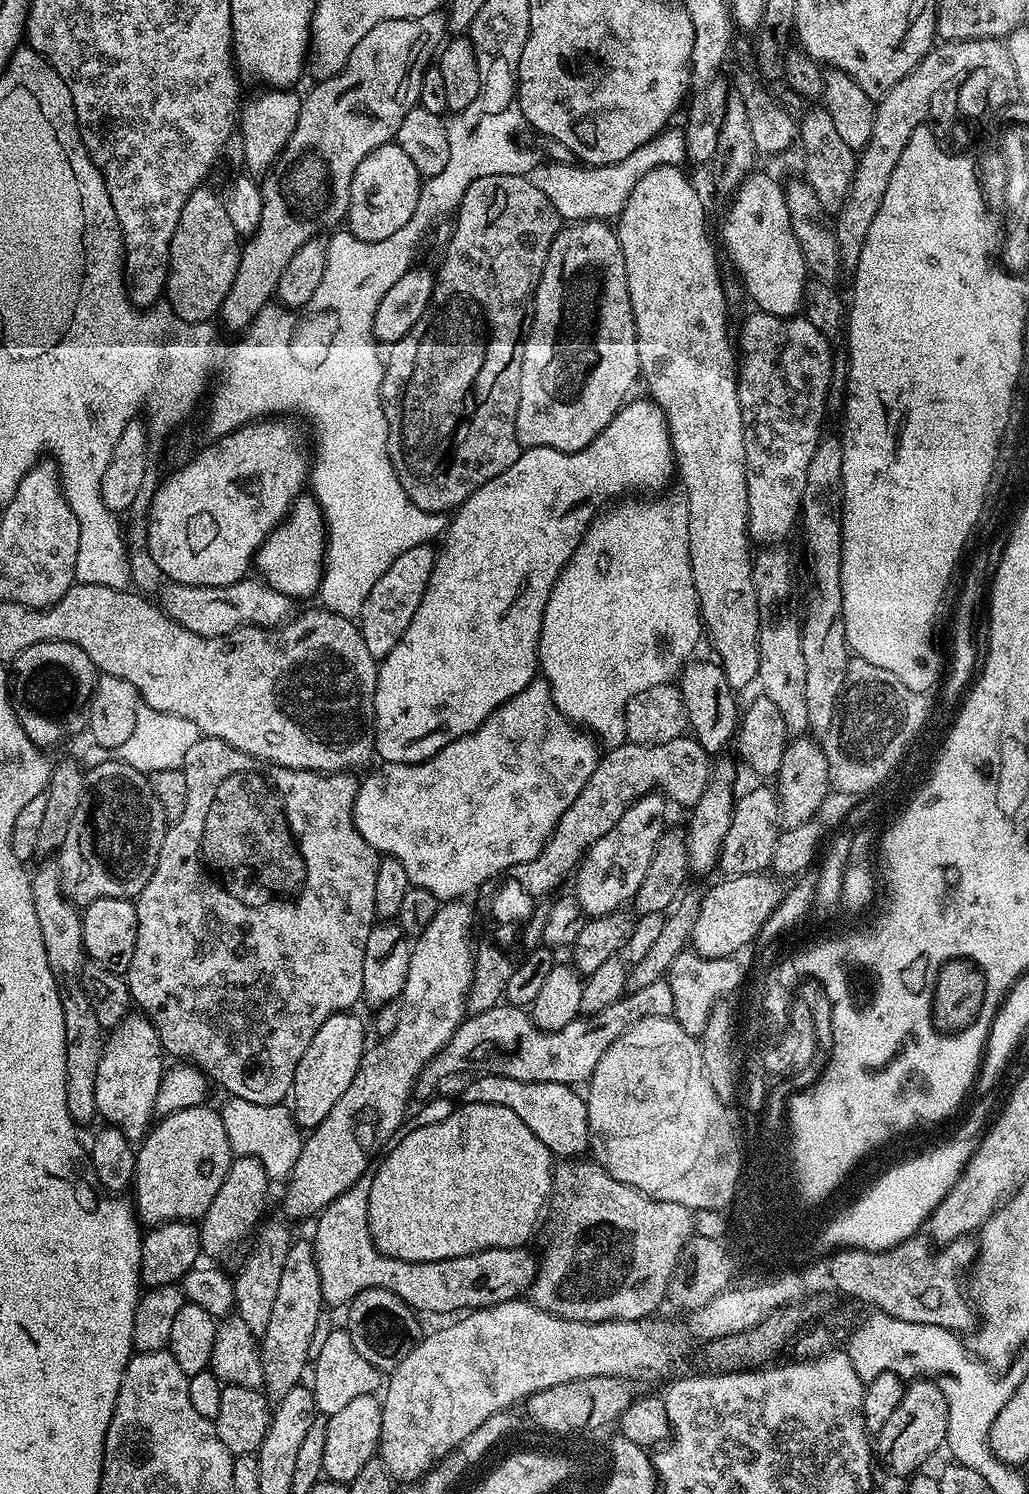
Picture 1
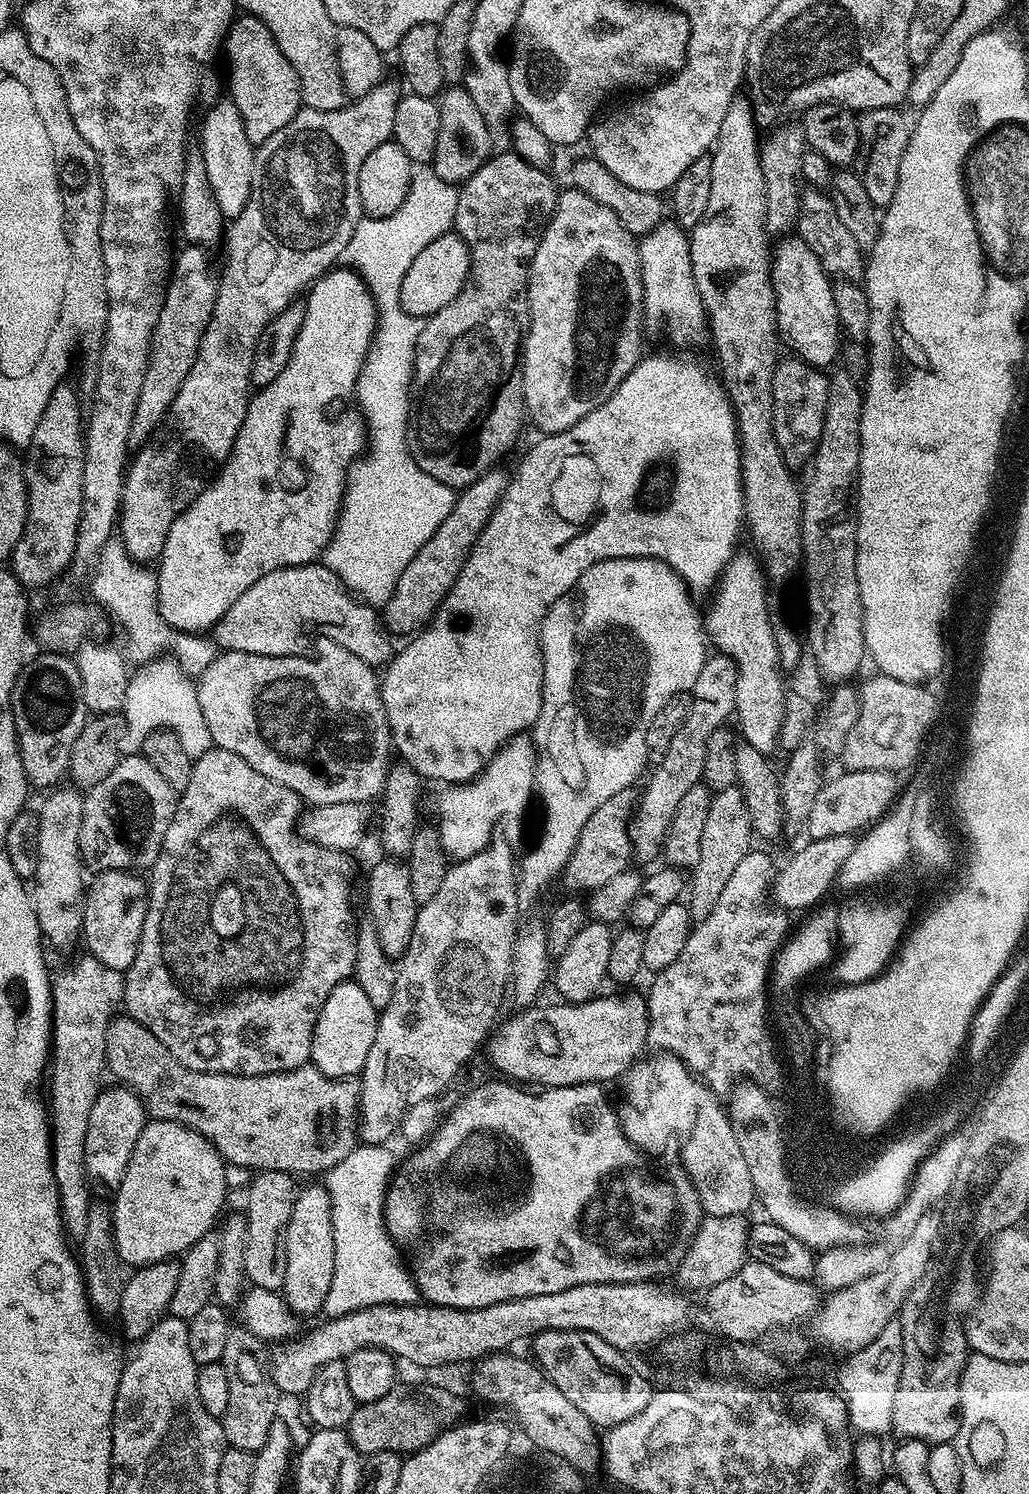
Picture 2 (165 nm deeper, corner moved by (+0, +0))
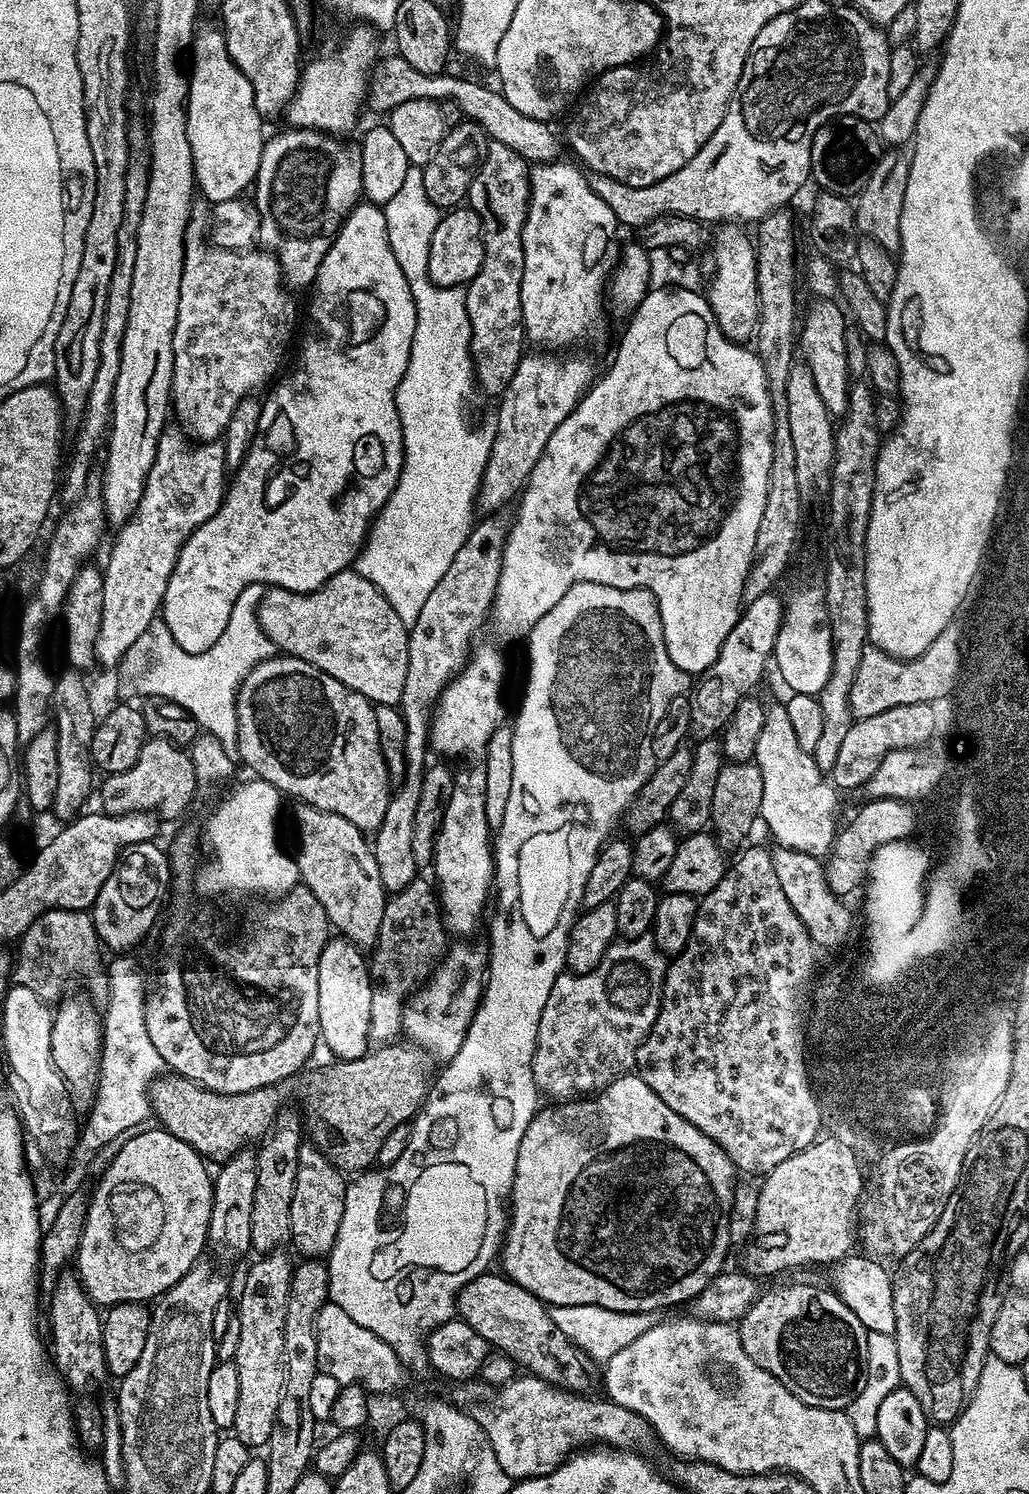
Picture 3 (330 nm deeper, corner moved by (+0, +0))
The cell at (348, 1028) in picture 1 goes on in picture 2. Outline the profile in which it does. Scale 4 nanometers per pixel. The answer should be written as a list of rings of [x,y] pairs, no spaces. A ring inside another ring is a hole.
[[[352,978],[342,981],[330,998],[321,1006],[318,1022],[314,1026],[311,1063],[322,1074],[335,1080],[359,1077],[366,1066],[366,1054],[374,1046],[374,1034],[378,1030],[378,1011],[366,998],[365,991]]]

